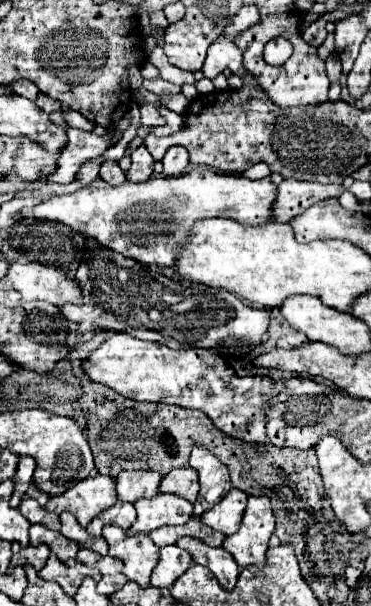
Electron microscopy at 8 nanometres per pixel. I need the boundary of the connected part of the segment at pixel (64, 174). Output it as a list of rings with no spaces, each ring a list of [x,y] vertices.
[[[68,128],[66,134],[68,134],[68,144],[62,150],[62,156],[58,158],[58,170],[48,176],[50,182],[60,182],[60,184],[74,182],[74,176],[84,162],[100,158],[112,146],[110,136],[96,136],[92,132],[76,128]]]

